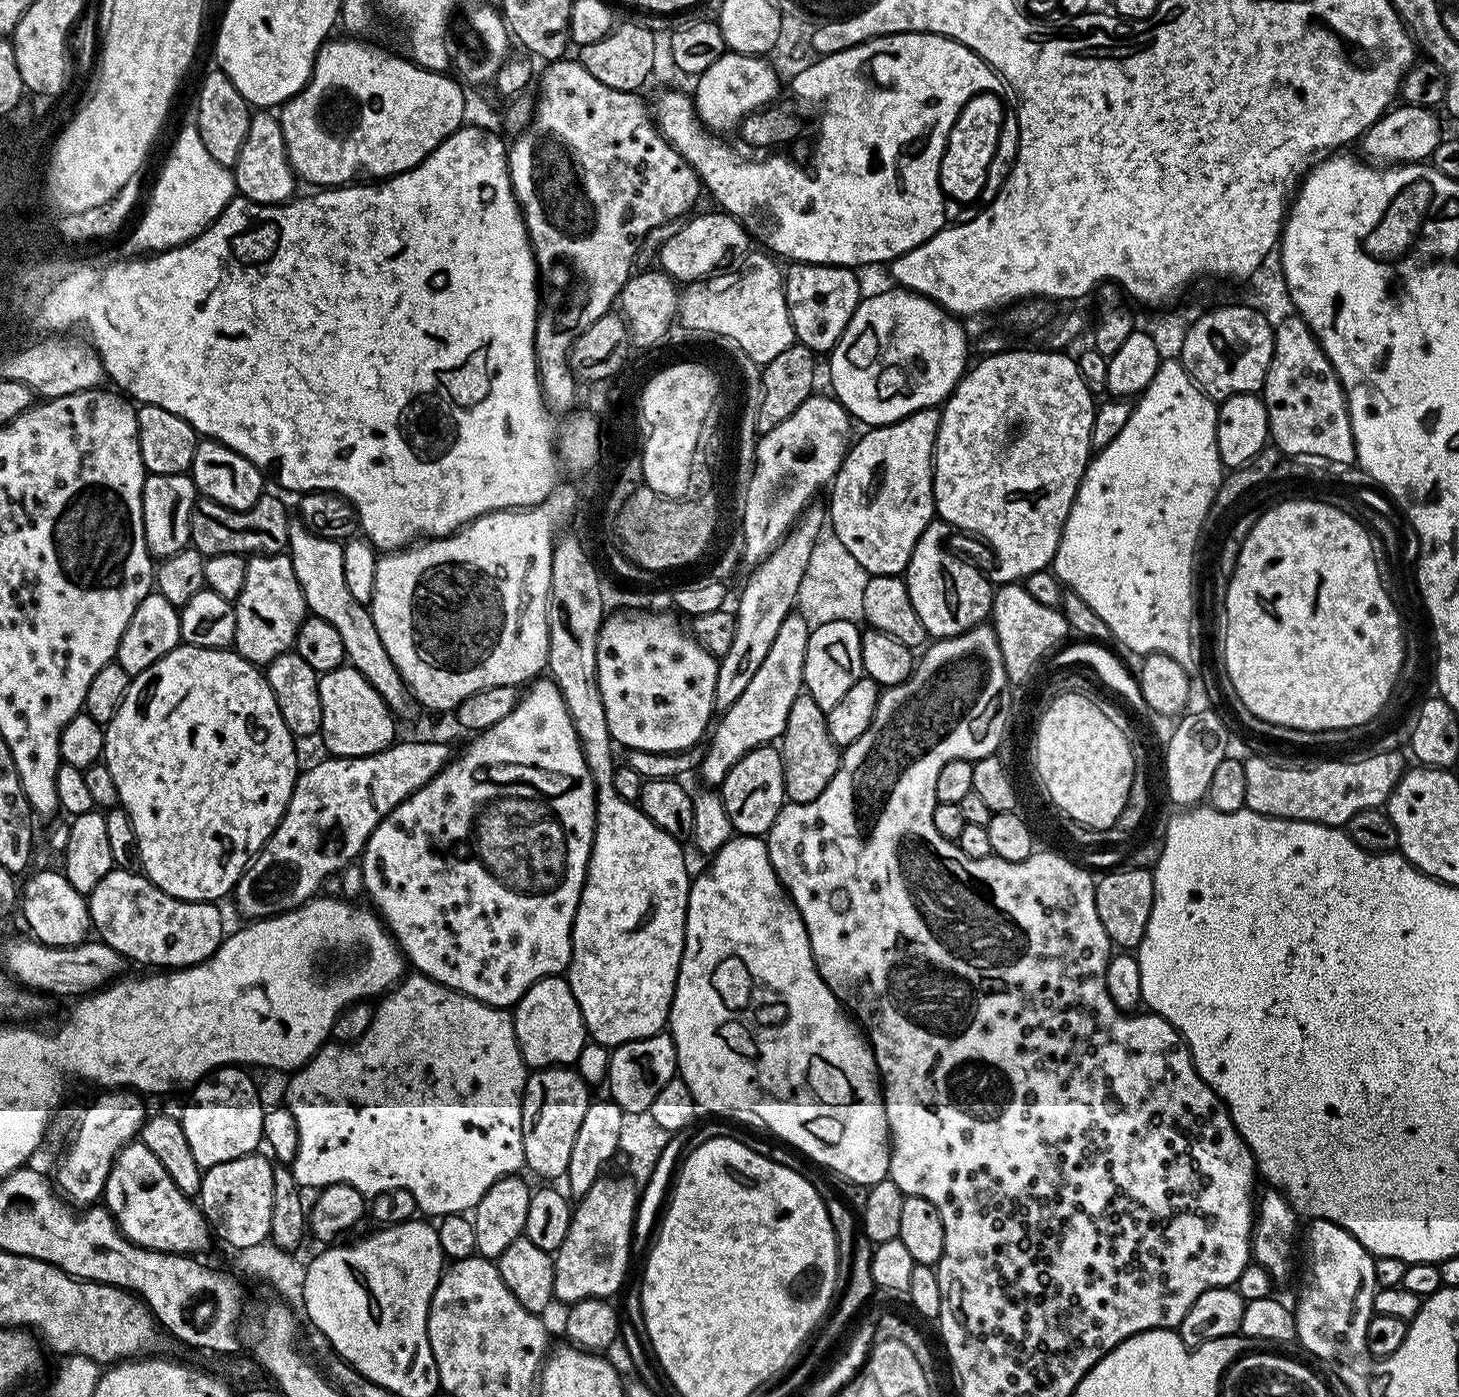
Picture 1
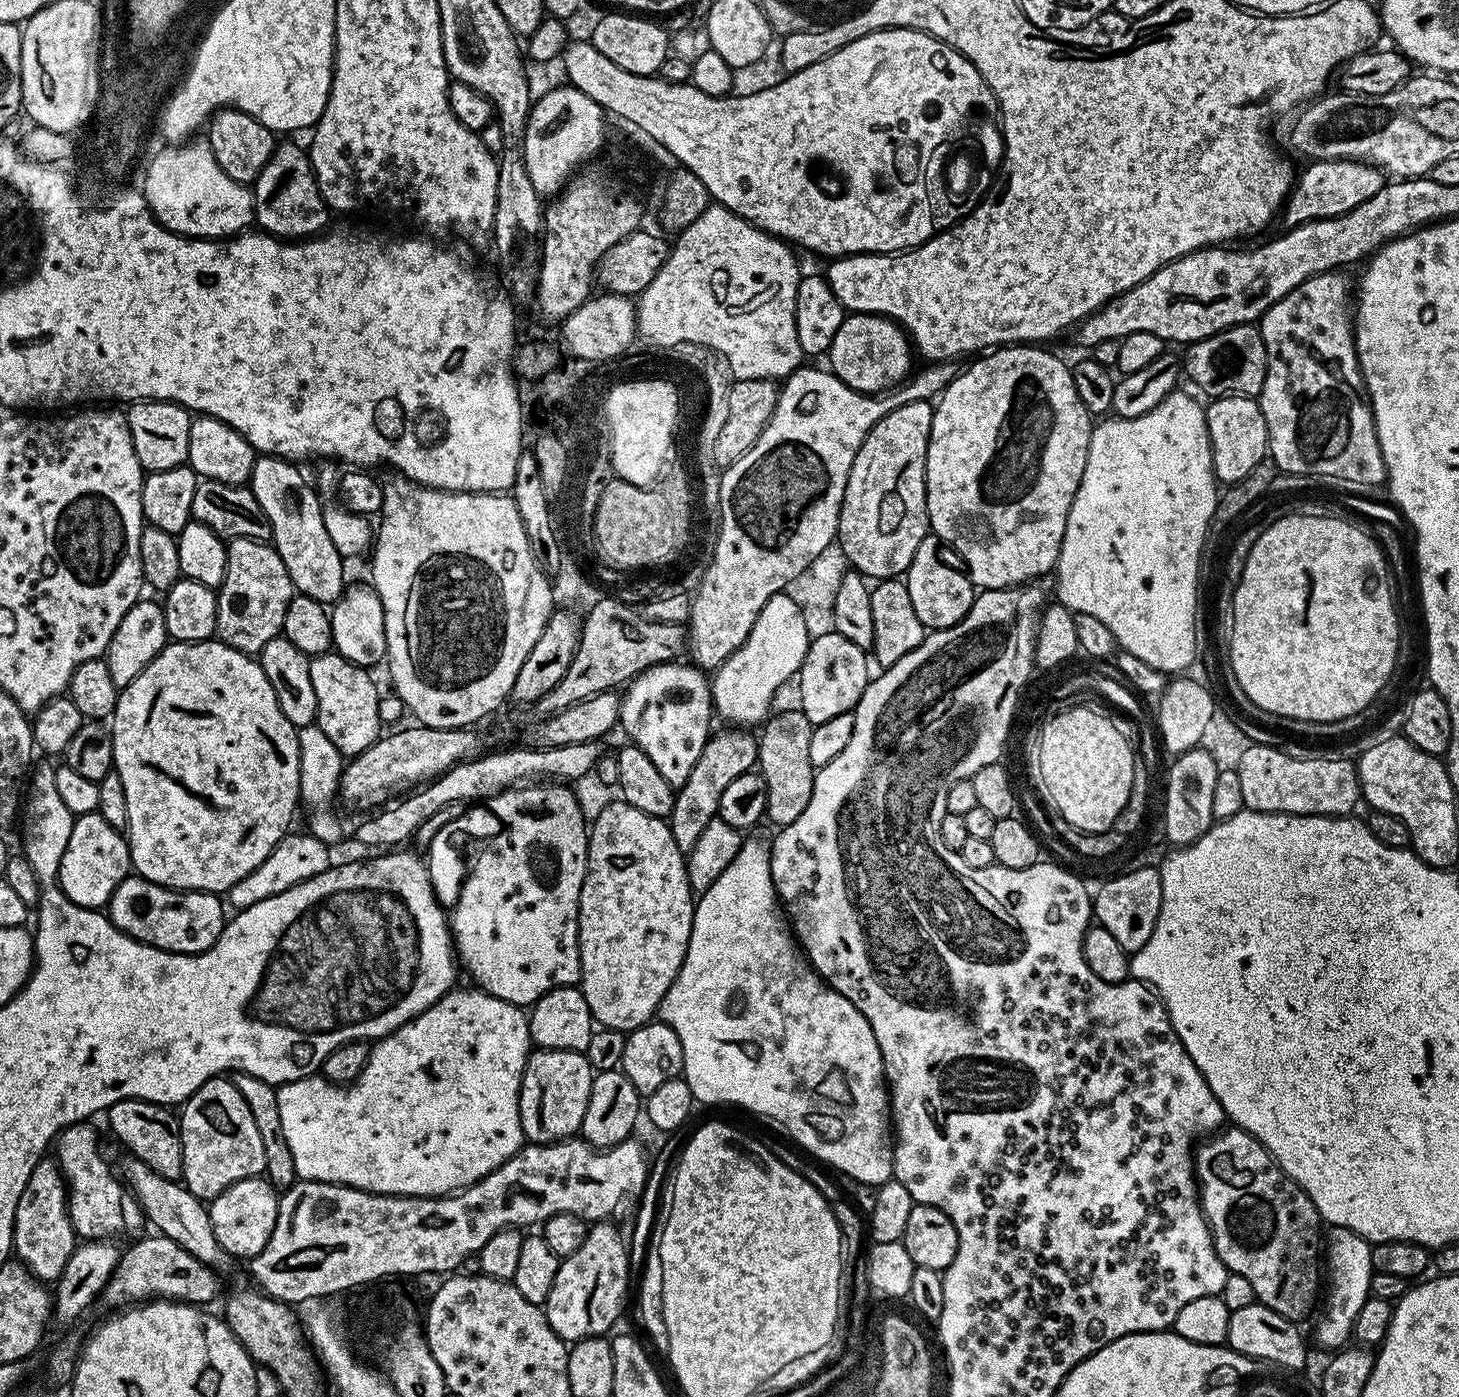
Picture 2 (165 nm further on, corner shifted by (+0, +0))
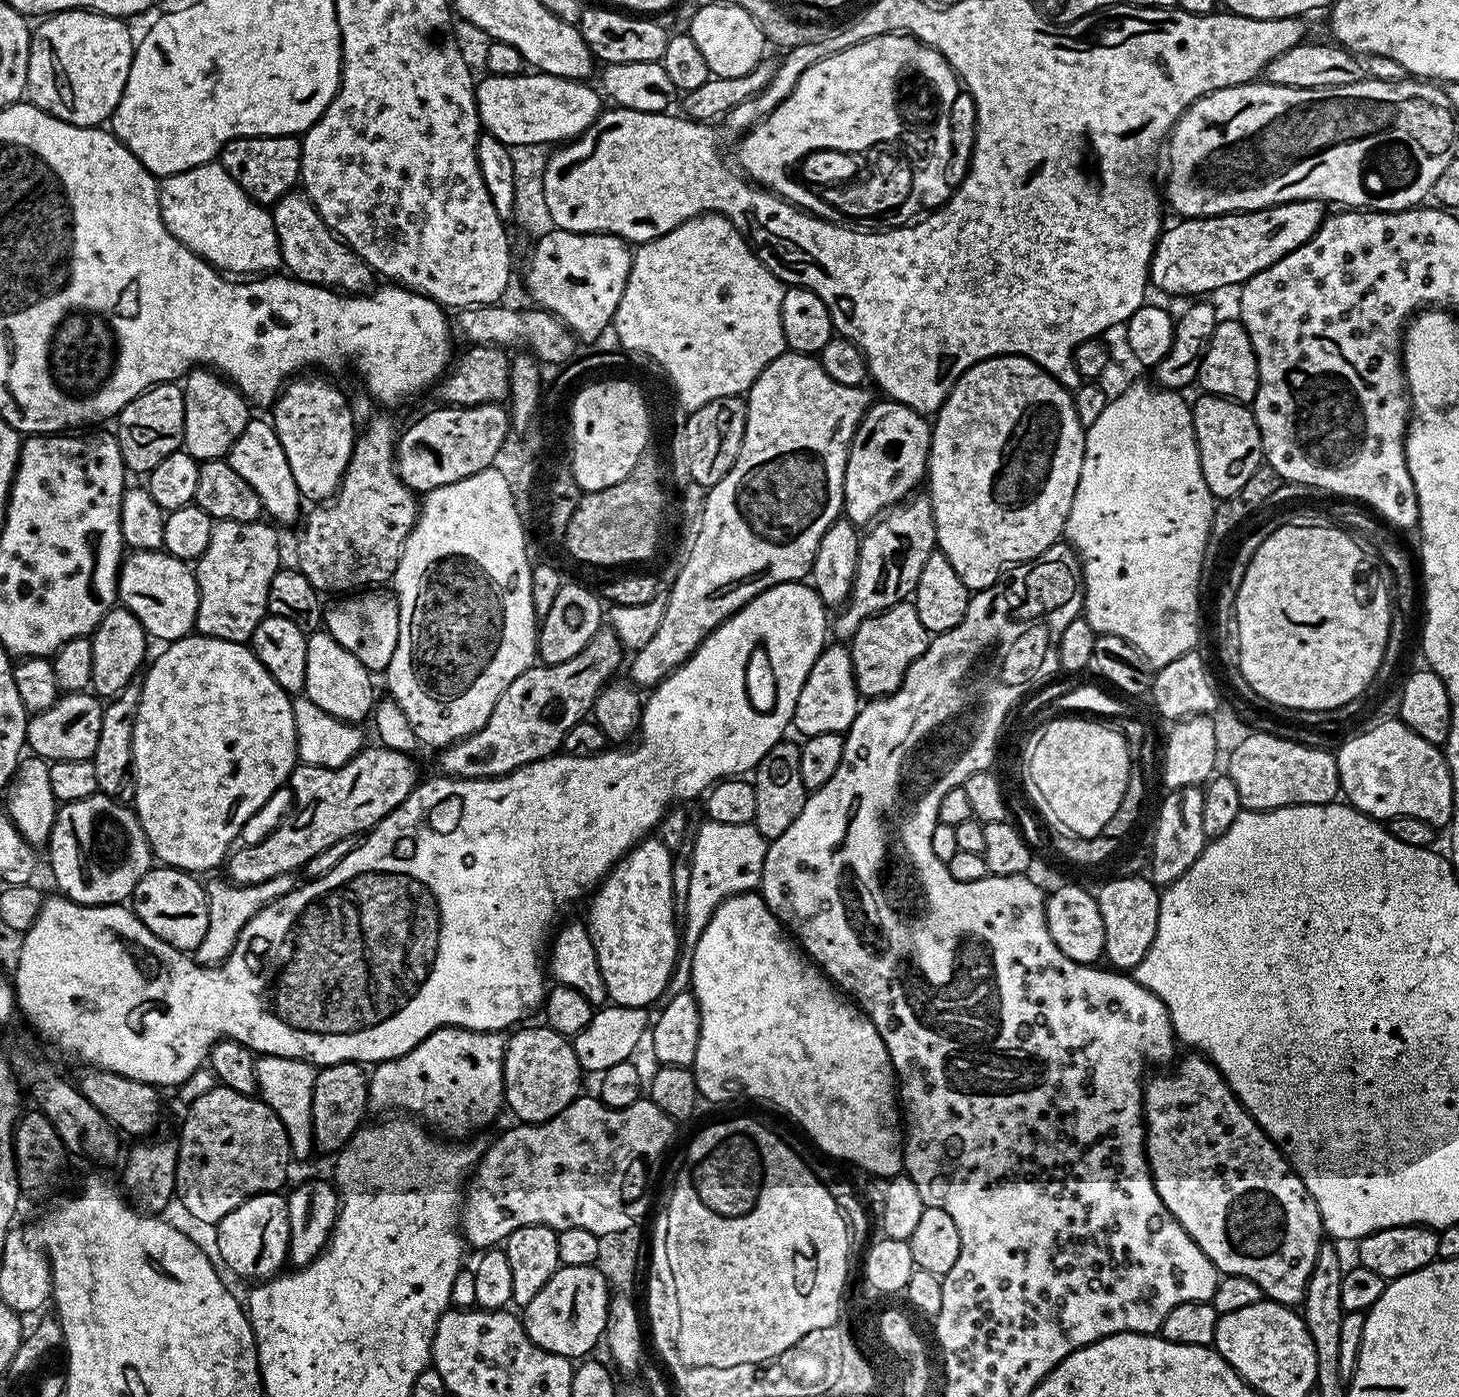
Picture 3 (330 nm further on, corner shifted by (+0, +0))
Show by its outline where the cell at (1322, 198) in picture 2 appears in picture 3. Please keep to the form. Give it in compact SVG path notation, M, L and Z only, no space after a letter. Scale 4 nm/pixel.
M1295 200L1294 202L1286 202L1278 206L1270 206L1262 210L1254 210L1253 212L1228 212L1224 216L1190 216L1187 218L1177 219L1173 228L1165 227L1161 231L1159 240L1156 241L1156 249L1152 255L1152 265L1148 271L1150 284L1153 289L1157 288L1160 292L1169 292L1172 296L1192 296L1188 298L1196 298L1199 292L1216 292L1219 288L1232 288L1242 286L1254 274L1258 274L1262 270L1266 270L1270 266L1274 266L1274 262L1278 262L1282 258L1286 258L1286 254L1290 254L1294 250L1298 250L1298 246L1302 246L1310 238L1314 238L1314 234L1322 226L1326 215L1325 205L1319 200Z

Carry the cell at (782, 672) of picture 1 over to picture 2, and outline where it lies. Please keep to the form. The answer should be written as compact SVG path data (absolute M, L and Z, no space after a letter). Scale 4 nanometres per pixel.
M728 730L732 732L720 732L712 734L705 742L705 749L701 757L696 761L684 785L676 792L676 801L672 812L666 818L668 828L674 834L674 842L678 842L678 850L689 853L694 850L694 842L698 842L702 830L711 820L717 819L722 794L734 778L753 771L758 764L758 740L748 730Z

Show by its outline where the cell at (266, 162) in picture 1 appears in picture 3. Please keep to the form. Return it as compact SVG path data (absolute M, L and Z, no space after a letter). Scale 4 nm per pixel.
M303 191L287 192L271 205L270 211L278 234L280 263L295 279L323 288L337 288L345 294L363 294L373 287L372 267L332 231Z

